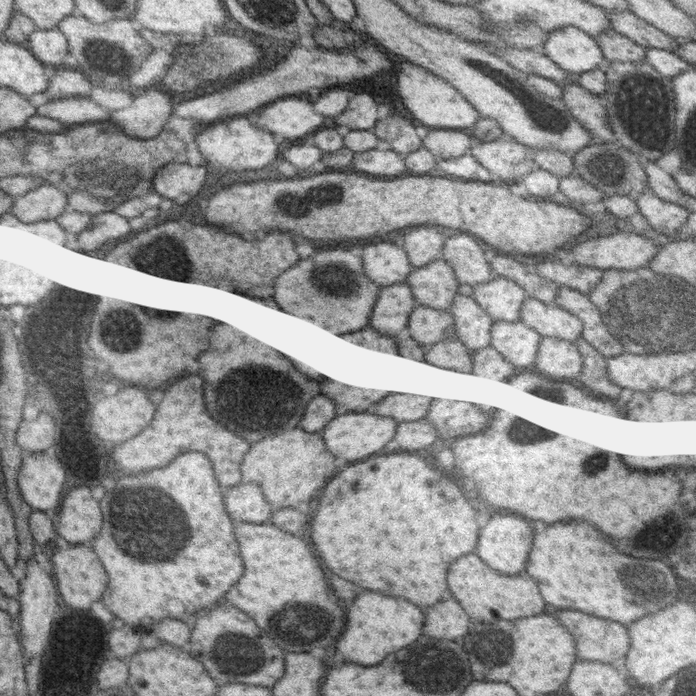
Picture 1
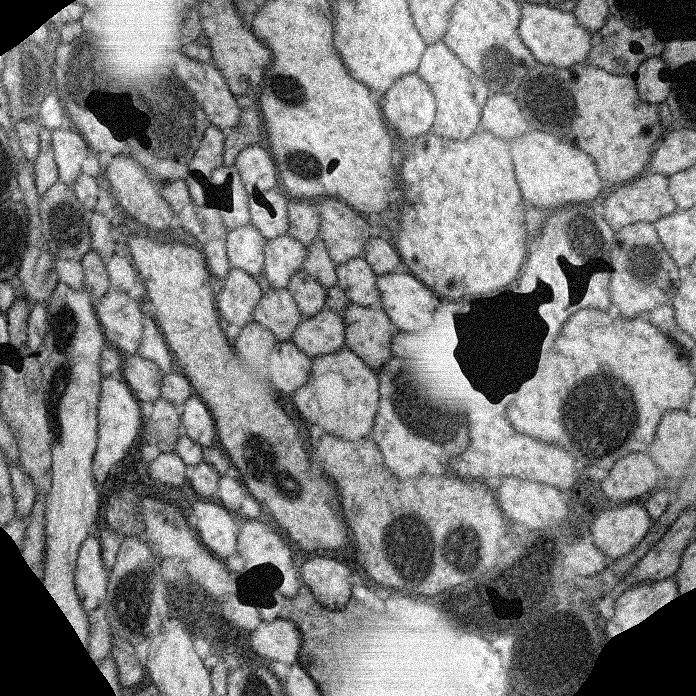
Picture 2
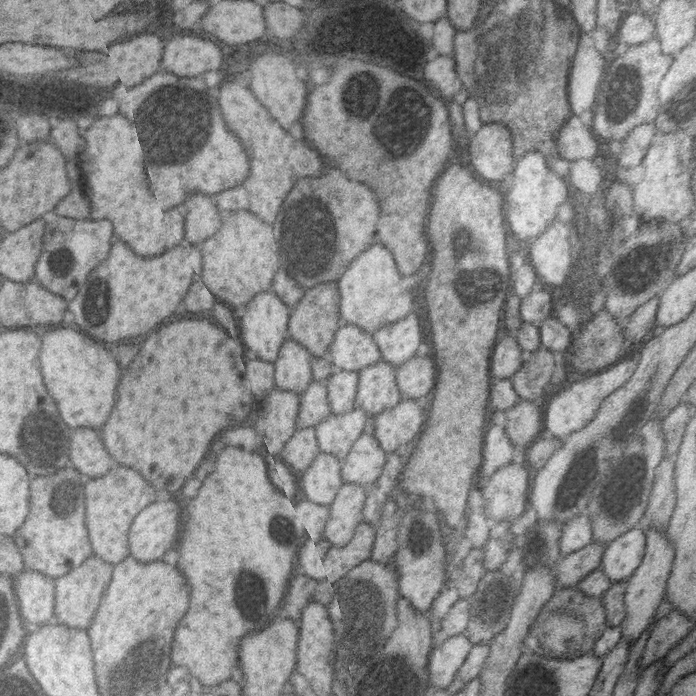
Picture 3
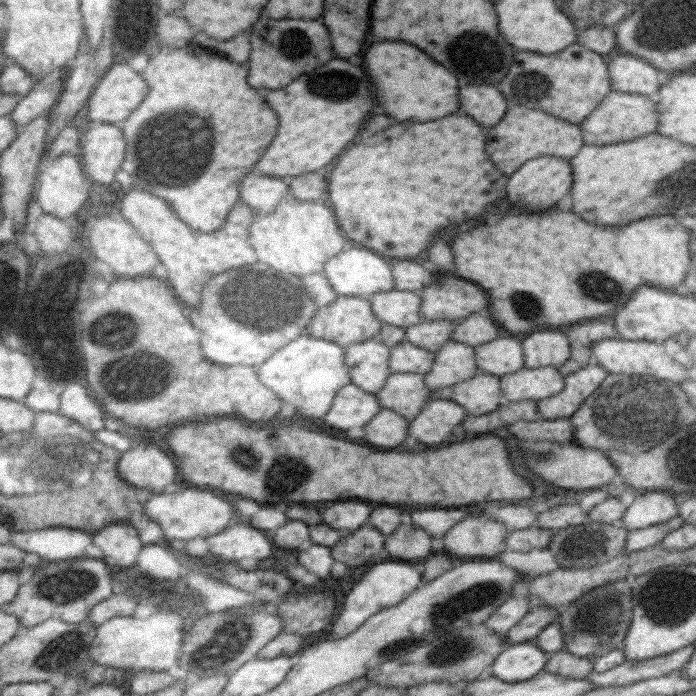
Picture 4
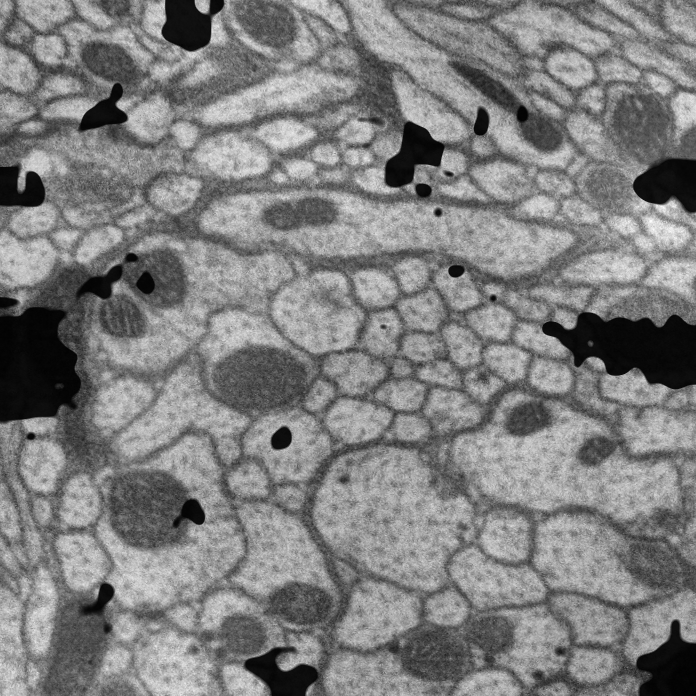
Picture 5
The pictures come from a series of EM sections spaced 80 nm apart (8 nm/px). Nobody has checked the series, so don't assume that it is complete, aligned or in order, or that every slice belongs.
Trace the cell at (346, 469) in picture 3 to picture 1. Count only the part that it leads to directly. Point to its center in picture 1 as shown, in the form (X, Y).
(503, 300)

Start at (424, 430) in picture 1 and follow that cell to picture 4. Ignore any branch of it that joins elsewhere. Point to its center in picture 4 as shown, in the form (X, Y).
(410, 275)

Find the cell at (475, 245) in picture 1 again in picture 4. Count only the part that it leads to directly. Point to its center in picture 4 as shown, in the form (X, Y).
(435, 424)

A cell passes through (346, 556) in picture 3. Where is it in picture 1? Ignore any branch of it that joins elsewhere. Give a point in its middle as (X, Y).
(594, 332)

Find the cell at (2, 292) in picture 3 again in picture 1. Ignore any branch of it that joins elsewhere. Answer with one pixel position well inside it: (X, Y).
(296, 695)

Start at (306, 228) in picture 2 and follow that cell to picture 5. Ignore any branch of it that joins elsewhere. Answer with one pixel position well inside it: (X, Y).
(479, 383)

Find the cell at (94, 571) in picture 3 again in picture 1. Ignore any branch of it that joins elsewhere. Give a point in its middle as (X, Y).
(599, 641)

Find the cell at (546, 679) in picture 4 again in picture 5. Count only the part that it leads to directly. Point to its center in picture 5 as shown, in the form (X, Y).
(534, 28)

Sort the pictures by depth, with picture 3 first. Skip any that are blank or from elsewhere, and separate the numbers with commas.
3, 4, 2, 5, 1

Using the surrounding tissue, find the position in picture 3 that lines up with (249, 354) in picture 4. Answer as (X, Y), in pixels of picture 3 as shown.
(364, 236)

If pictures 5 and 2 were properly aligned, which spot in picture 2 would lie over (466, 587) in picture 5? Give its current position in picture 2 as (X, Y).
(471, 112)

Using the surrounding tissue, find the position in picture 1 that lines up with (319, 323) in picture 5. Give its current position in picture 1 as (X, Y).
(323, 305)

